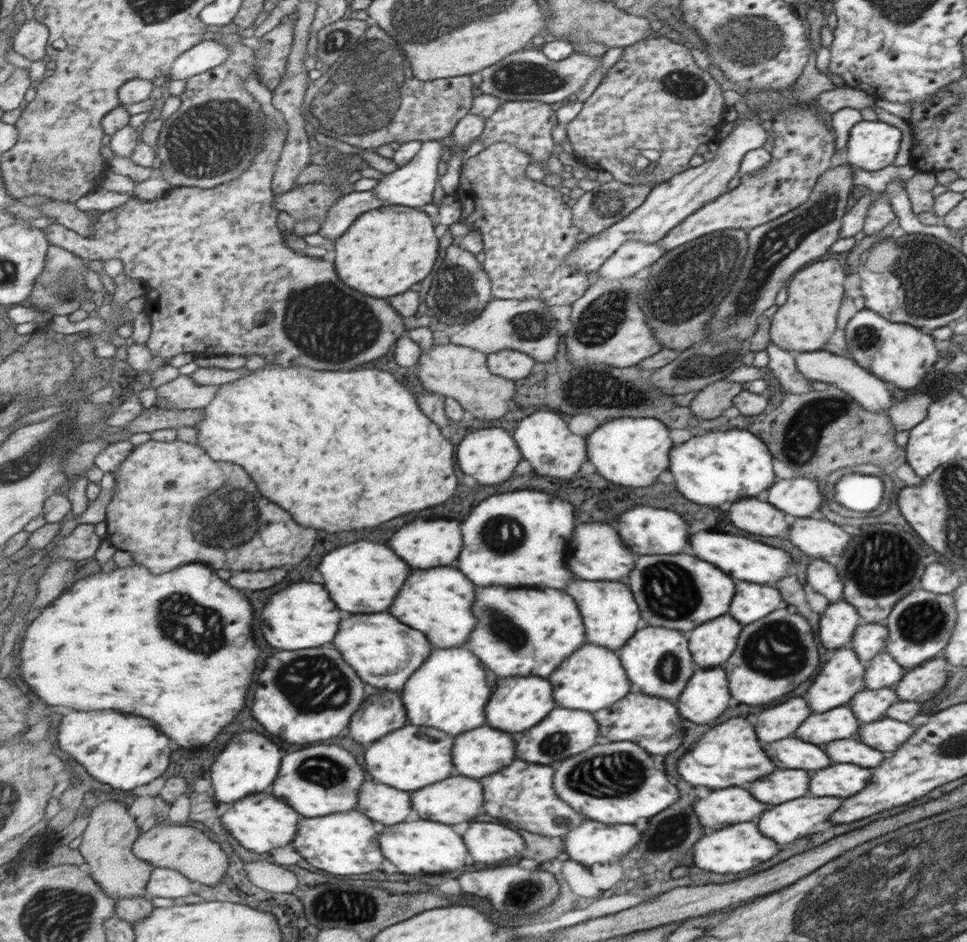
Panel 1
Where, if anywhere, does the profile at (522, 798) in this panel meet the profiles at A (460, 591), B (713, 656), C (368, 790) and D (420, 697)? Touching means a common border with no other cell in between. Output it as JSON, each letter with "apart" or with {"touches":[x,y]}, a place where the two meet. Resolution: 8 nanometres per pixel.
{"A":"apart","B":"apart","C":"apart","D":"apart"}

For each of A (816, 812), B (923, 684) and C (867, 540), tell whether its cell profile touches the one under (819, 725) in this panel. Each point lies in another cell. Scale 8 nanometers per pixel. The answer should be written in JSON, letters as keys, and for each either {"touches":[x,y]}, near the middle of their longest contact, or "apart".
{"A":"apart","B":"apart","C":"apart"}

